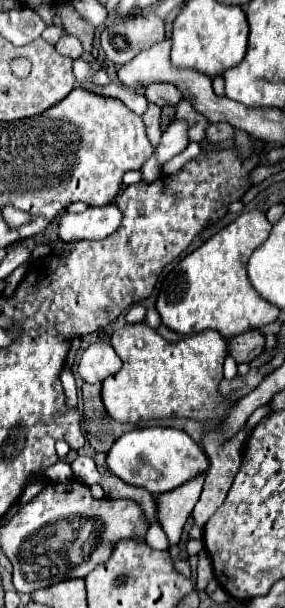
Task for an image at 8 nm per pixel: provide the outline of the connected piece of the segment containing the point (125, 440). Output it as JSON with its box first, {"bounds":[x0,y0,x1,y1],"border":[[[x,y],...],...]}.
{"bounds":[106,426,210,496],"border":[[[150,426],[150,428],[136,428],[118,438],[110,452],[106,454],[106,464],[112,474],[124,480],[130,486],[142,486],[150,494],[158,496],[170,492],[188,480],[206,474],[210,460],[204,448],[194,442],[184,430],[178,428],[164,428],[164,426]]]}

